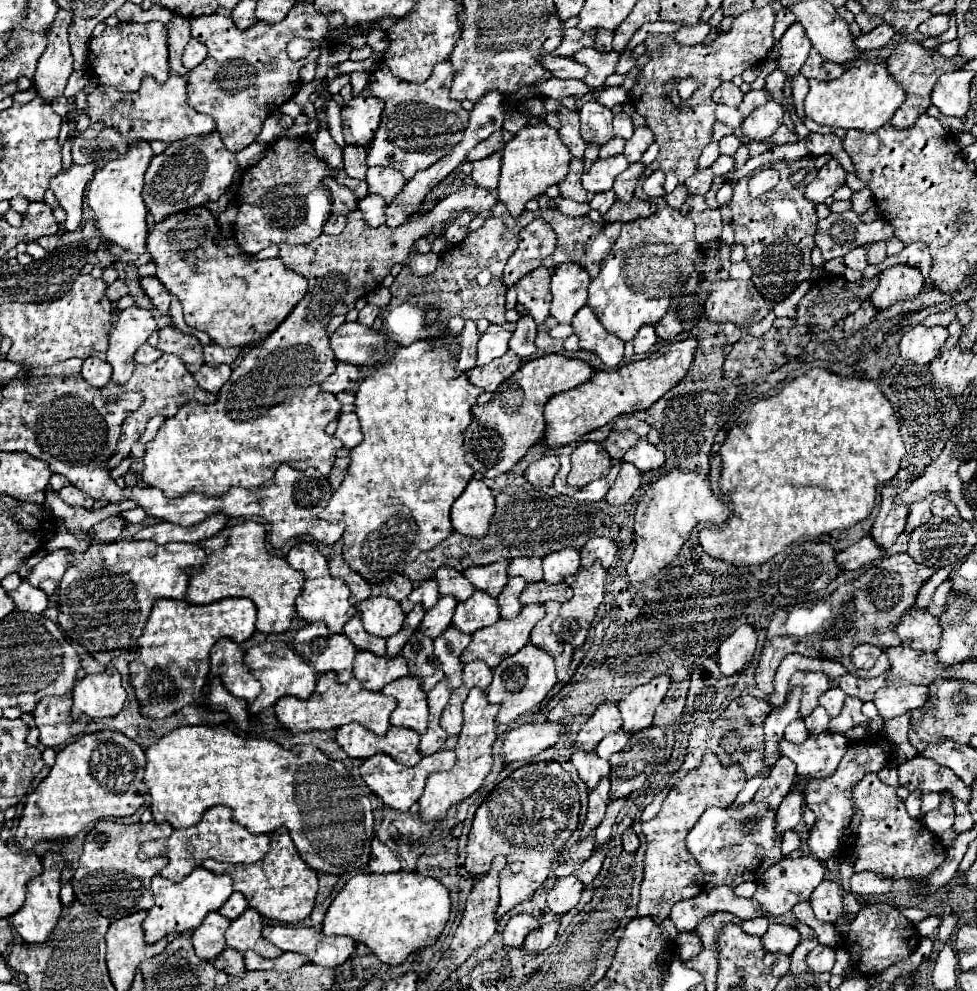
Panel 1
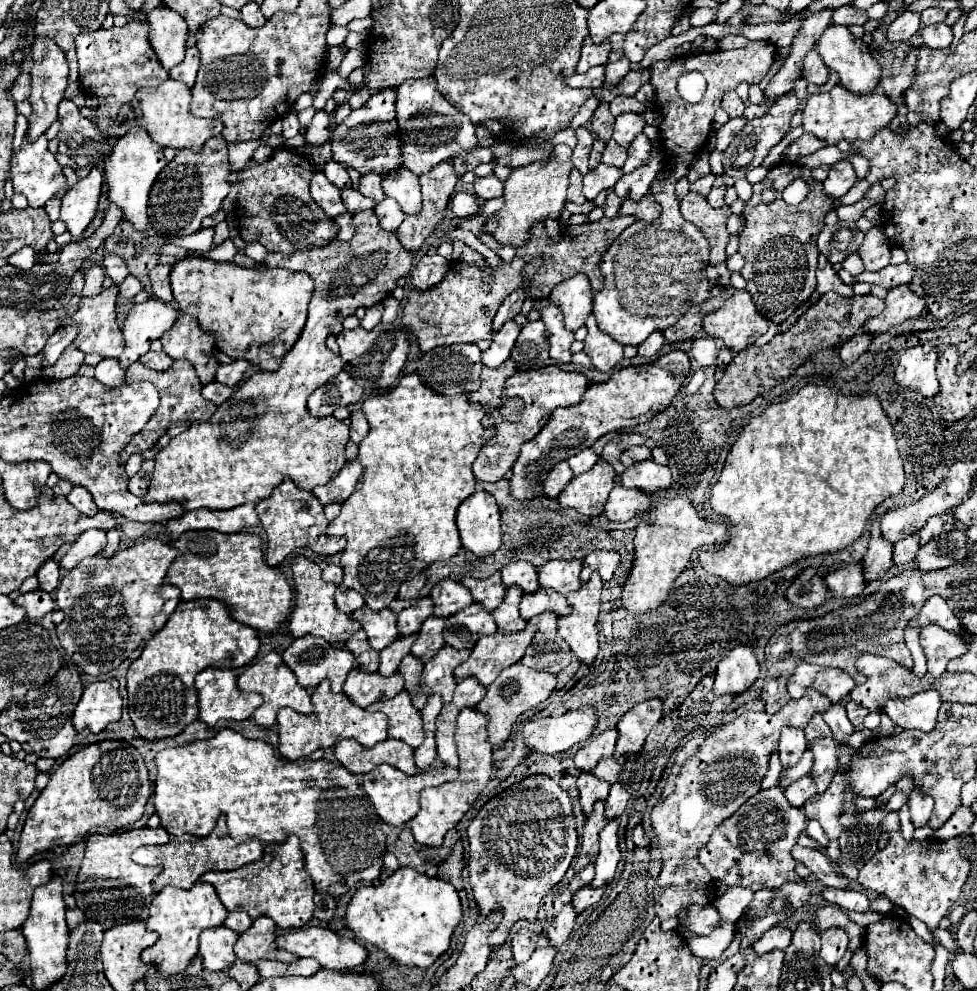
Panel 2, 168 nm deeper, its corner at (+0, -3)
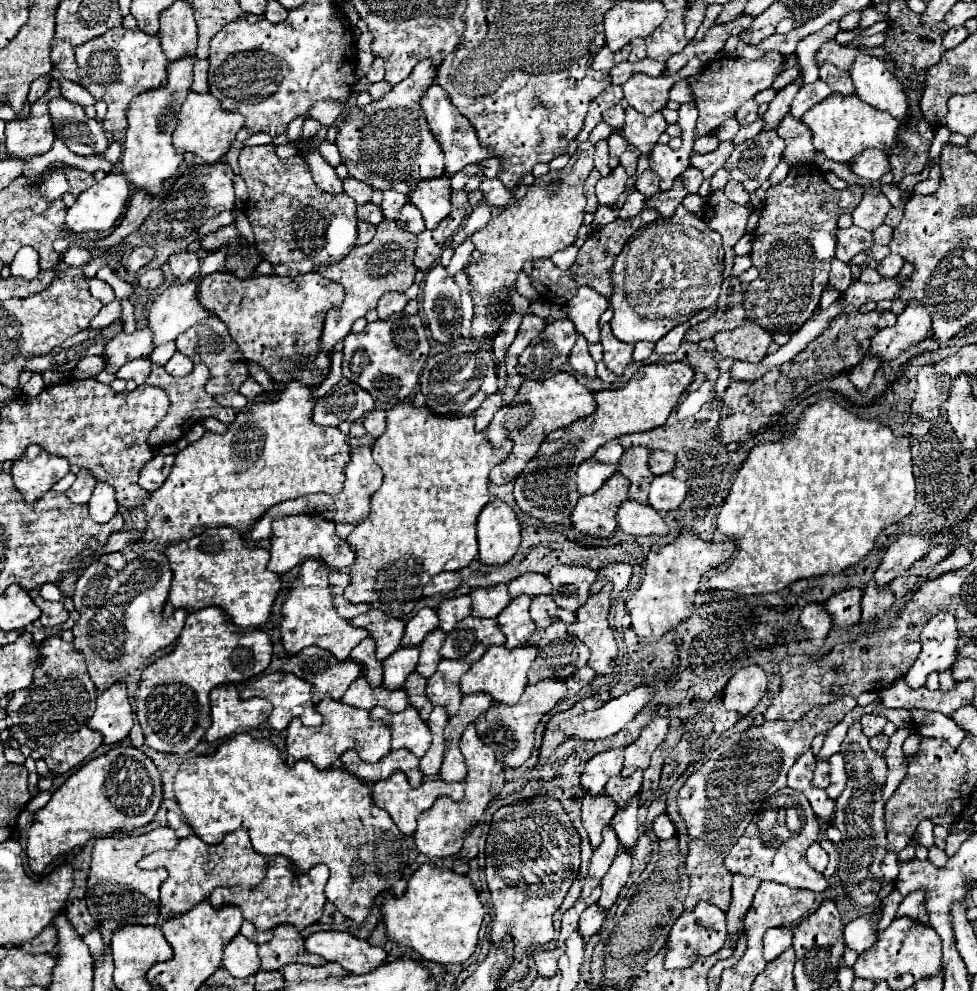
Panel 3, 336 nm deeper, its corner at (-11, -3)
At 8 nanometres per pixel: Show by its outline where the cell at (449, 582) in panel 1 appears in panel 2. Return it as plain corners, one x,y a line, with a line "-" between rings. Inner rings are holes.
445,579
431,589
431,601
435,605
435,617
451,617
453,613
469,607
473,603
473,597
469,595
465,585

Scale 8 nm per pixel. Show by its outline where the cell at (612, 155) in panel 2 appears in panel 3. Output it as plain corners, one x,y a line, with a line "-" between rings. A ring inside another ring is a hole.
628,149
626,153
622,153
622,155
620,155
620,165
626,169
626,173
628,173
628,175
634,175
636,165
638,165
638,153
636,153
636,151
632,151
632,149

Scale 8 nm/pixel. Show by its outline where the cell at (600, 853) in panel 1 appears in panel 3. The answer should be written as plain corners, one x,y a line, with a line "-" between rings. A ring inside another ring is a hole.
598,903
586,907
586,911
580,915
580,927
578,927
580,933
582,933
582,937
584,937
584,941
590,939
600,929
604,917
606,917
606,911
600,909

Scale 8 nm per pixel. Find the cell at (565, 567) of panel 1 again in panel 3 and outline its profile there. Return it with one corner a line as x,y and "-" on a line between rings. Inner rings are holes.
558,565
548,571
548,579
554,587
554,601
562,609
576,611
582,607
590,595
590,585
596,581
596,571
590,567

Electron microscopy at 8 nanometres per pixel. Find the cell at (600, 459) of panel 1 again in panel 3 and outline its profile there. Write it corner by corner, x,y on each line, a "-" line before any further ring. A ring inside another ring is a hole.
614,473
596,493
578,499
570,517
572,525
586,535
612,537
616,529
616,511
624,499
628,499
628,479

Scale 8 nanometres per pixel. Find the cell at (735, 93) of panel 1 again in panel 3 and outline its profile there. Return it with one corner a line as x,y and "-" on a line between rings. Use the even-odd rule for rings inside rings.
754,99
744,101
744,103
738,107
738,111
736,111
736,119
738,119
740,125
752,123
756,117
758,117
758,103
756,103

